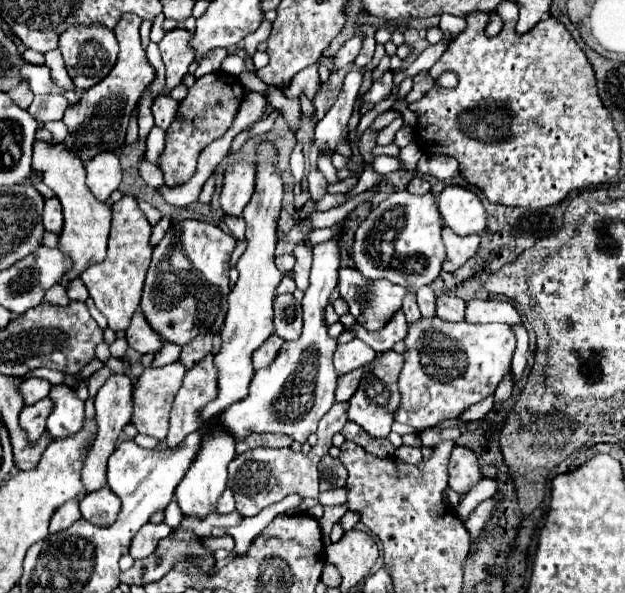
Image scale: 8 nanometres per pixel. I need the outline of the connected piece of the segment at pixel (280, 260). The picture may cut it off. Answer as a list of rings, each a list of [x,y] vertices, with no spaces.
[[[286,254],[275,257],[275,264],[279,271],[284,275],[286,272],[291,271],[295,264],[295,257],[293,254]]]

